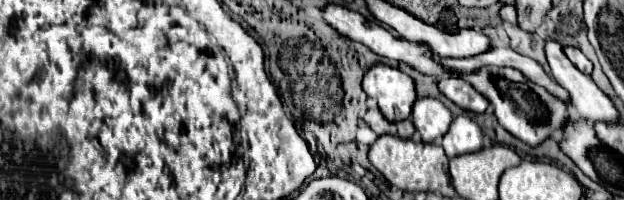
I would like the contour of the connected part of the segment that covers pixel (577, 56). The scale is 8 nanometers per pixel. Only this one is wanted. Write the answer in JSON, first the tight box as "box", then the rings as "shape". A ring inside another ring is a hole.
{"box":[564,47,592,75],"shape":[[[564,47],[564,53],[568,55],[568,59],[570,59],[582,73],[586,73],[586,75],[592,73],[592,63],[590,63],[590,59],[588,59],[578,47]]]}

